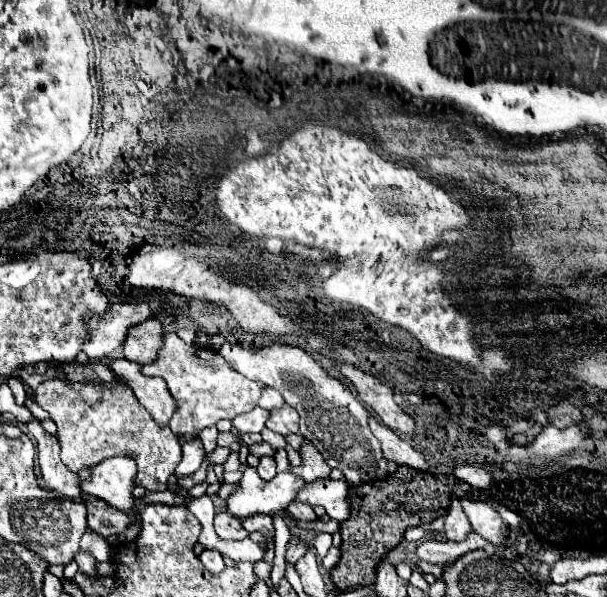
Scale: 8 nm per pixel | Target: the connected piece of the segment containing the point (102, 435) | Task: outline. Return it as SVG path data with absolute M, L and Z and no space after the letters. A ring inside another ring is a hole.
M48 379L34 391L34 401L48 411L56 423L62 463L70 471L78 473L110 455L126 455L138 465L134 477L138 487L148 491L168 489L168 477L182 459L180 439L170 431L170 427L160 427L126 385Z

